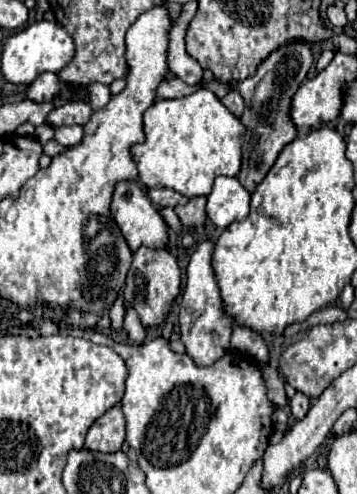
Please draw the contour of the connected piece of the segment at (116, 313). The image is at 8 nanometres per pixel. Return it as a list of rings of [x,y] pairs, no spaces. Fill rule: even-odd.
[[[121,295],[113,301],[113,305],[109,307],[109,317],[111,317],[111,325],[115,329],[121,329],[123,327],[123,315],[125,315],[125,305],[123,305],[123,299]]]

